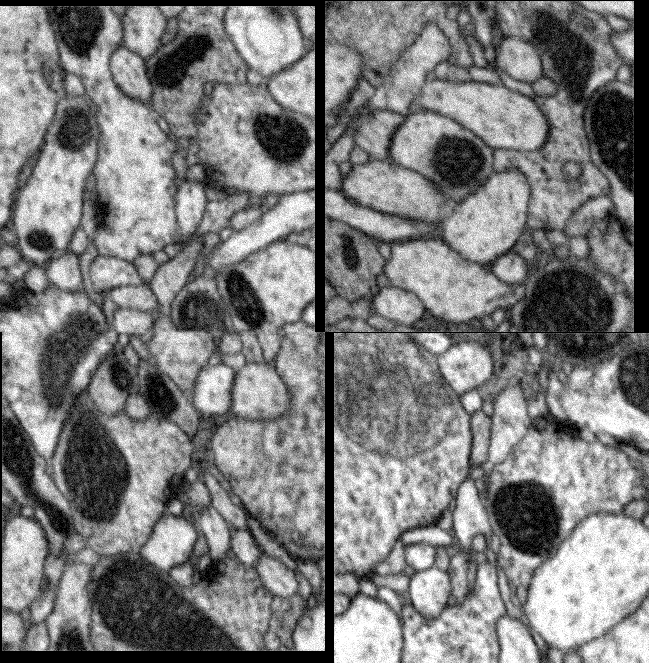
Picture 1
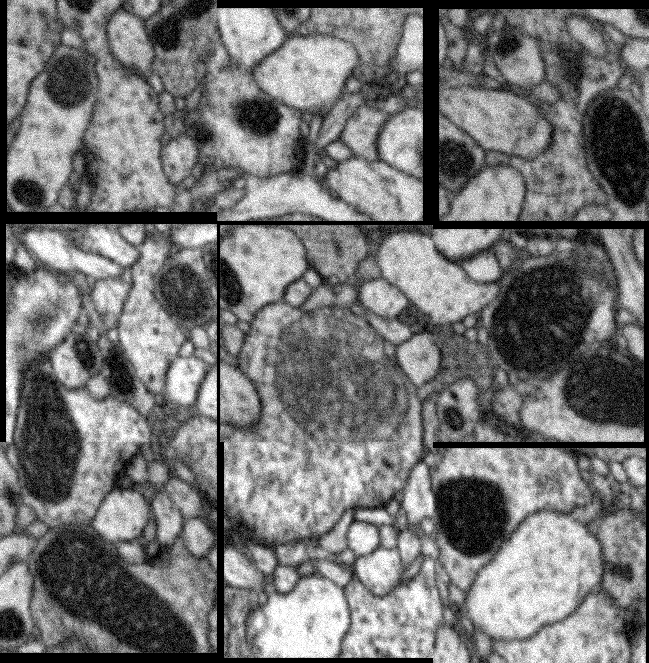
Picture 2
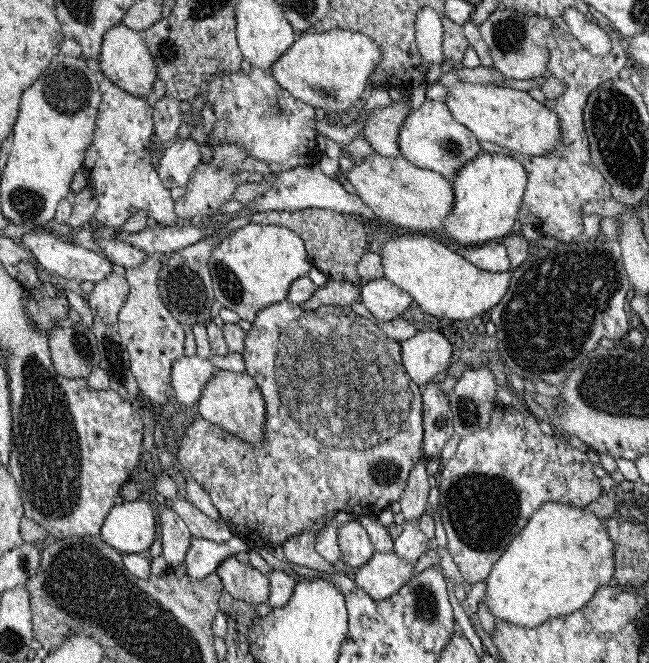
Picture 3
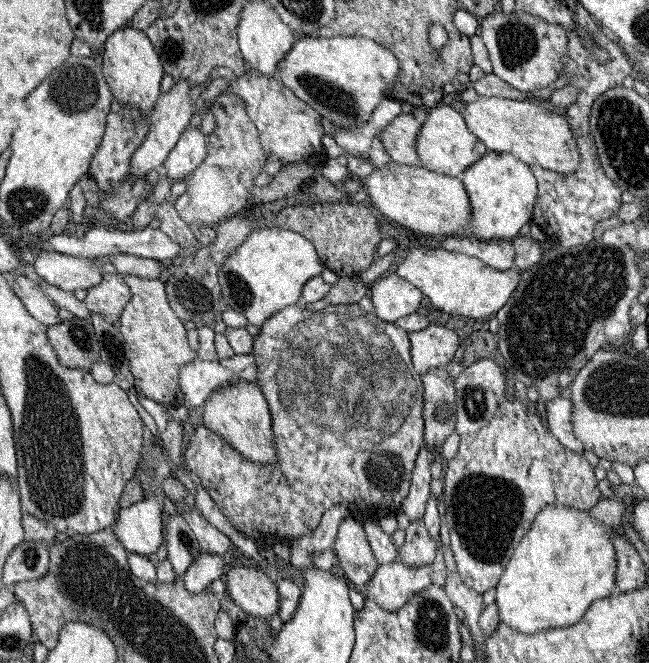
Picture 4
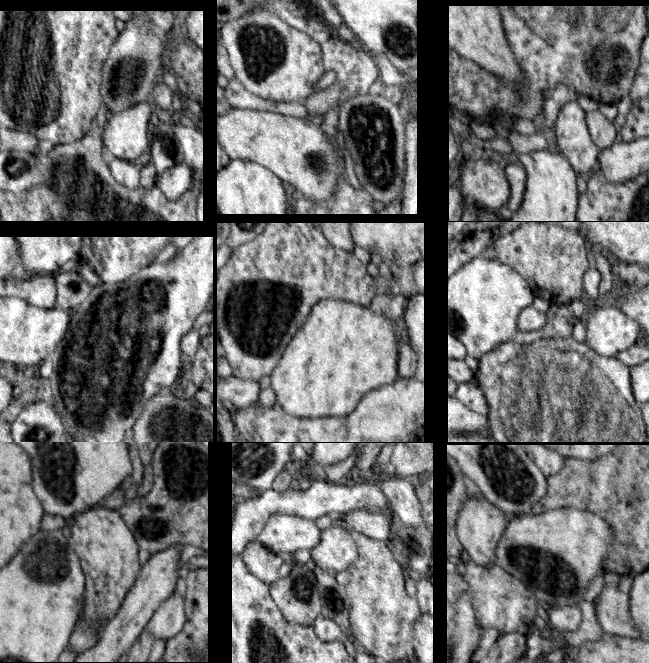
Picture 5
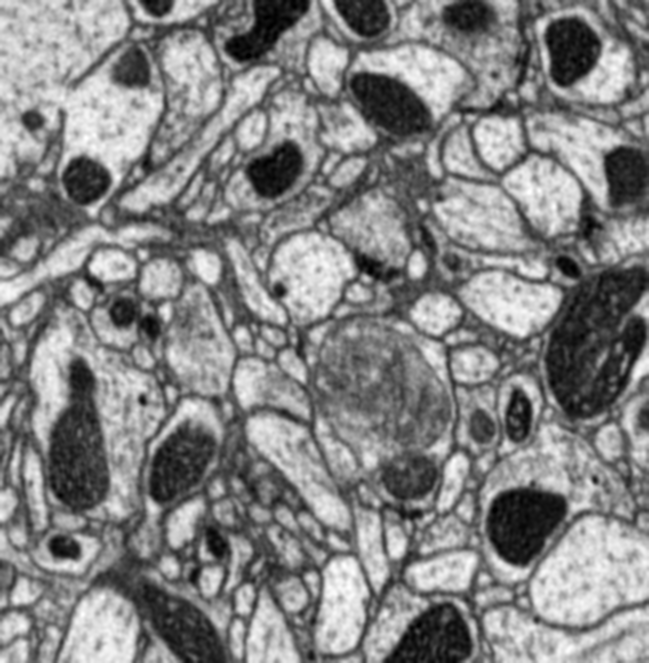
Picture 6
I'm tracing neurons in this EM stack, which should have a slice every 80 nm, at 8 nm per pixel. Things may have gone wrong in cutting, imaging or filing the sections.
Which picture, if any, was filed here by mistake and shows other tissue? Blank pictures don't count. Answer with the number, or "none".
none

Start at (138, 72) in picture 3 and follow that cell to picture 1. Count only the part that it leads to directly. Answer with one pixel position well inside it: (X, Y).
(129, 69)

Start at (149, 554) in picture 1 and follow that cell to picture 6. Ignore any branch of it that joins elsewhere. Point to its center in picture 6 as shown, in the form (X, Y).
(181, 525)

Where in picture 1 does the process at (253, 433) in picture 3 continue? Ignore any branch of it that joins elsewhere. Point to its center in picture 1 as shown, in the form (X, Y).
(259, 393)

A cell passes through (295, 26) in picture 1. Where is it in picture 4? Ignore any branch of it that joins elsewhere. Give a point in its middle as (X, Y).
(264, 40)

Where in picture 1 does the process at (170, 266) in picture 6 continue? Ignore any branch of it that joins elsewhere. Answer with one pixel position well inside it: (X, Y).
(132, 326)

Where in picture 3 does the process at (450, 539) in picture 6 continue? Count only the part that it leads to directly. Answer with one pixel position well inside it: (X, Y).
(411, 545)

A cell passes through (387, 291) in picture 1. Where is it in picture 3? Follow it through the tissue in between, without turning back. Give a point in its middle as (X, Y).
(387, 301)

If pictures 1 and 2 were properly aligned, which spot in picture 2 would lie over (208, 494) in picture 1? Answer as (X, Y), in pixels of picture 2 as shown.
(155, 471)

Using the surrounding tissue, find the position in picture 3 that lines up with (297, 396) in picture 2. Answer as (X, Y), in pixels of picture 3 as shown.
(294, 393)

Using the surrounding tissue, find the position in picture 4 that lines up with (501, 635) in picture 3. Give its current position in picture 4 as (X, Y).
(499, 648)

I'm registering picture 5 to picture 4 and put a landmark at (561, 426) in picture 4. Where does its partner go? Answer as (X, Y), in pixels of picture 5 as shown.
(328, 229)

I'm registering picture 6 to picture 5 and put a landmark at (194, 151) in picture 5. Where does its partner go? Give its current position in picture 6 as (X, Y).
(233, 544)

